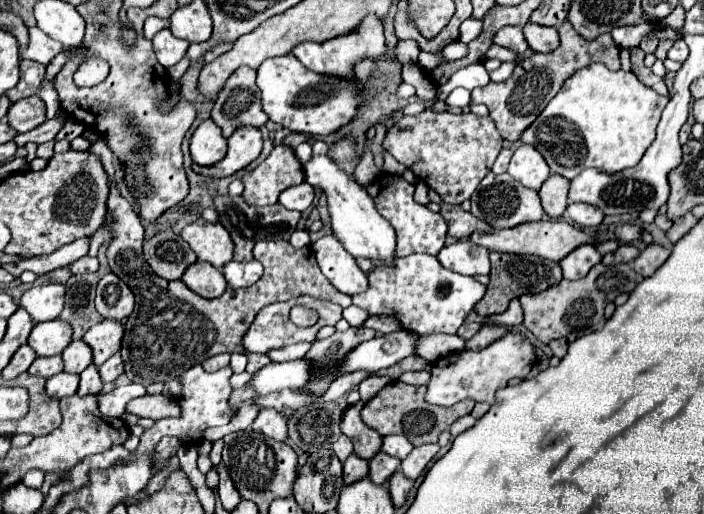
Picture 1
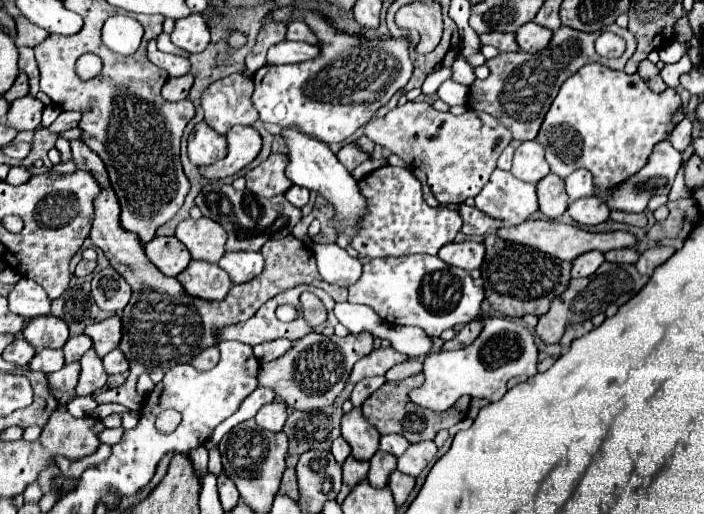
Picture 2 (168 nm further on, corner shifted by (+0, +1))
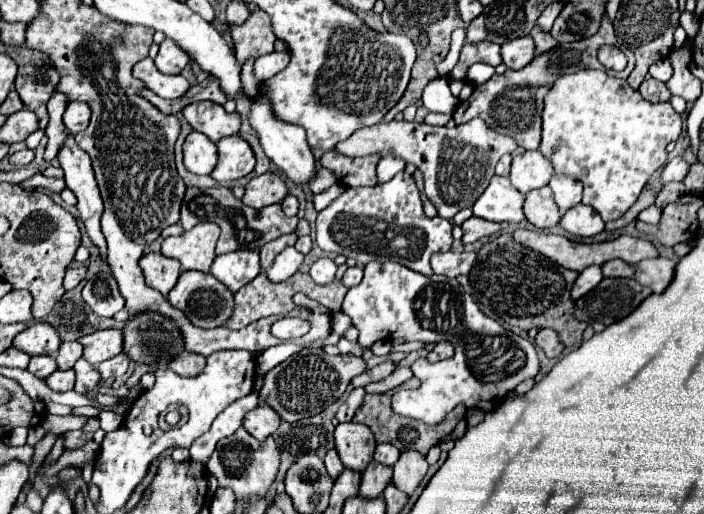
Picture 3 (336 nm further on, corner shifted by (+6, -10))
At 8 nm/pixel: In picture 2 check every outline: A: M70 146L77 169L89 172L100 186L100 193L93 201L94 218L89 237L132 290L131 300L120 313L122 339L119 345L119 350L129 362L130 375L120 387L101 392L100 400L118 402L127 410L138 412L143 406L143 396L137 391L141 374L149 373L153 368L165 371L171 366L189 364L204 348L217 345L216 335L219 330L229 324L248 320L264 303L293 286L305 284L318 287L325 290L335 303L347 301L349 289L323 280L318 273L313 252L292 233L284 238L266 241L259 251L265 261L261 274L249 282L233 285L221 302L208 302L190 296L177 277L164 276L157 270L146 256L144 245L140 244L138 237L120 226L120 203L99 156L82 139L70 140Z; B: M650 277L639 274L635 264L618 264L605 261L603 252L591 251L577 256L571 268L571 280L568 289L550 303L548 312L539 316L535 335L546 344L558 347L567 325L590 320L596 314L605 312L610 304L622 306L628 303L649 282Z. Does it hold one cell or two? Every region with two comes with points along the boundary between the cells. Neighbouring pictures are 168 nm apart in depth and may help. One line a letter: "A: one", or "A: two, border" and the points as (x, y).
A: one
B: two, border (605, 261), (590, 275), (571, 279)

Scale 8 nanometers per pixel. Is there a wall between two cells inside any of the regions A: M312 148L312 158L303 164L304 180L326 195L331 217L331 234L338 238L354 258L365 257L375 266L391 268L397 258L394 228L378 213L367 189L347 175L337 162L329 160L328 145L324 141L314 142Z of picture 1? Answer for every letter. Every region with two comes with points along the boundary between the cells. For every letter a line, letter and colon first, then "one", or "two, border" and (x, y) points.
A: one

